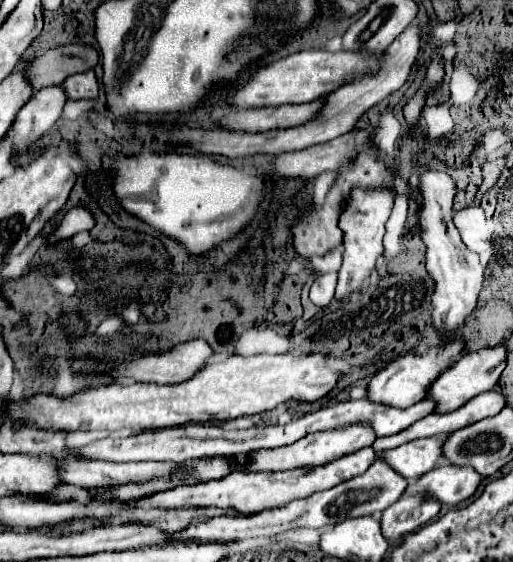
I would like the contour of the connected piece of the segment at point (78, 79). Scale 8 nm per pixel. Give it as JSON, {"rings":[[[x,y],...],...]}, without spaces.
{"rings":[[[84,71],[66,77],[62,89],[68,99],[96,99],[98,97],[98,81],[94,71]]]}

